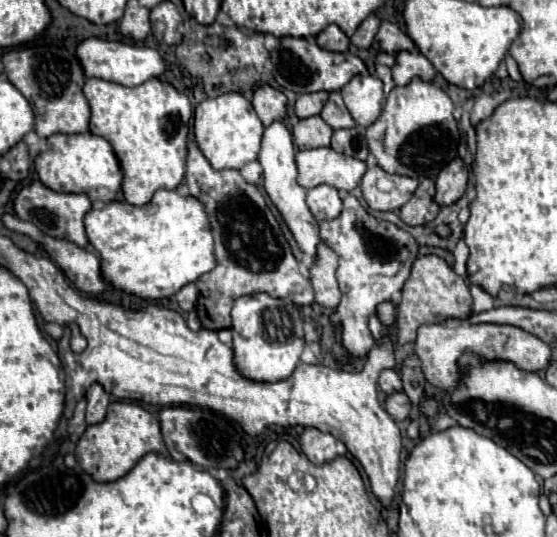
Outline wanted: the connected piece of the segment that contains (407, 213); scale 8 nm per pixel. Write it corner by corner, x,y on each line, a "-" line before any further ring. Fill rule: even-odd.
423,178
419,182
419,188
411,196
411,200
399,210
399,216
409,226
419,226
435,220
439,212
439,204
433,200
435,196
435,184
429,178

